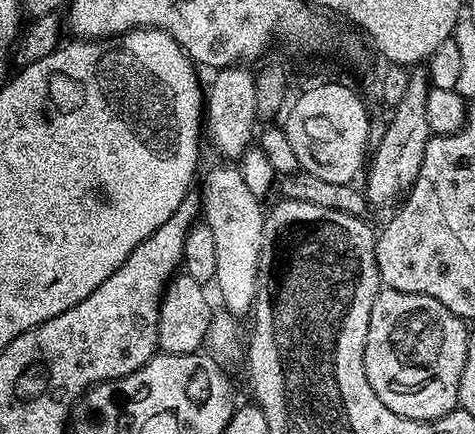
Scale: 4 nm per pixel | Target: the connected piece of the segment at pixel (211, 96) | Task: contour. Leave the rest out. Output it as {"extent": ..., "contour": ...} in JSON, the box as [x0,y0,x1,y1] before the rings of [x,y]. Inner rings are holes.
{"extent":[204,66,258,162],"contour":[[[235,66],[233,68],[217,69],[217,71],[215,71],[213,75],[211,75],[214,77],[211,78],[210,84],[208,80],[208,87],[205,89],[205,92],[204,92],[204,124],[205,124],[205,127],[208,129],[208,136],[210,132],[210,140],[212,143],[214,143],[215,150],[218,151],[220,155],[222,155],[219,157],[225,158],[227,161],[230,161],[230,162],[237,161],[239,157],[241,157],[242,153],[246,151],[248,145],[251,143],[250,131],[253,130],[254,120],[256,121],[256,117],[258,116],[258,111],[256,110],[256,86],[254,85],[254,72],[251,71],[251,69],[248,70],[246,68],[249,68],[249,67]]]}

